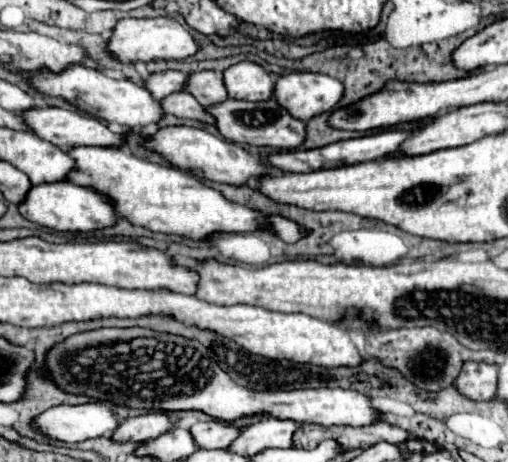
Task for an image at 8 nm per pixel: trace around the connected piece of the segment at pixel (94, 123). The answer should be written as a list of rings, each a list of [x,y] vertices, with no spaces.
[[[38,108],[38,112],[24,112],[24,116],[26,116],[26,120],[30,120],[30,128],[34,128],[34,134],[56,144],[62,150],[70,150],[70,148],[78,148],[78,146],[120,148],[126,144],[126,134],[116,134],[102,120],[80,114],[80,112],[62,110],[62,108]]]

